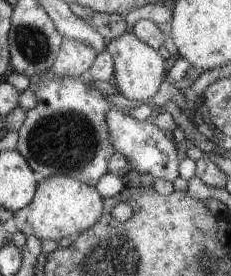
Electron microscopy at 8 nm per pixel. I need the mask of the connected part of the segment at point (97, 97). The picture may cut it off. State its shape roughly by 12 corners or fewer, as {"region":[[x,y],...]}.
{"region":[[87,76],[29,77],[16,150],[96,186],[115,153]]}

